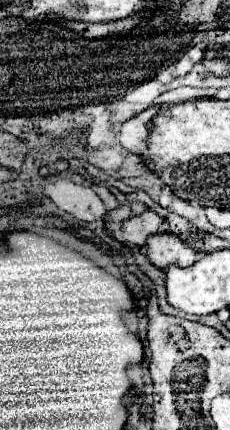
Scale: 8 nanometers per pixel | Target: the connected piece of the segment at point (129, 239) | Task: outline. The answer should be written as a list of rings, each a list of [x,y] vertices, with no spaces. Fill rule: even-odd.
[[[148,210],[124,222],[108,222],[108,230],[112,232],[112,236],[116,236],[116,240],[136,246],[144,246],[148,236],[162,232],[164,226],[166,226],[166,218],[154,210]]]

